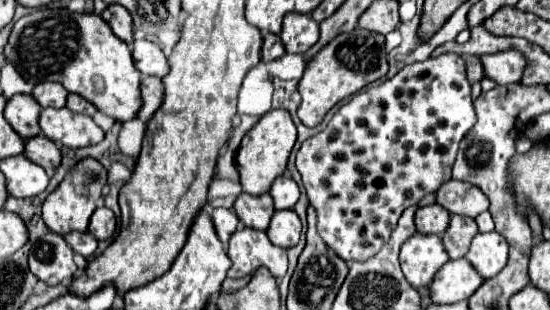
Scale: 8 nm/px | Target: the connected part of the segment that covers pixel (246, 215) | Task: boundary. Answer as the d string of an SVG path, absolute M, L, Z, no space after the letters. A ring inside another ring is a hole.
M242 192L234 202L234 212L244 226L254 228L254 230L266 230L274 214L272 196L270 194L252 196L252 194Z

